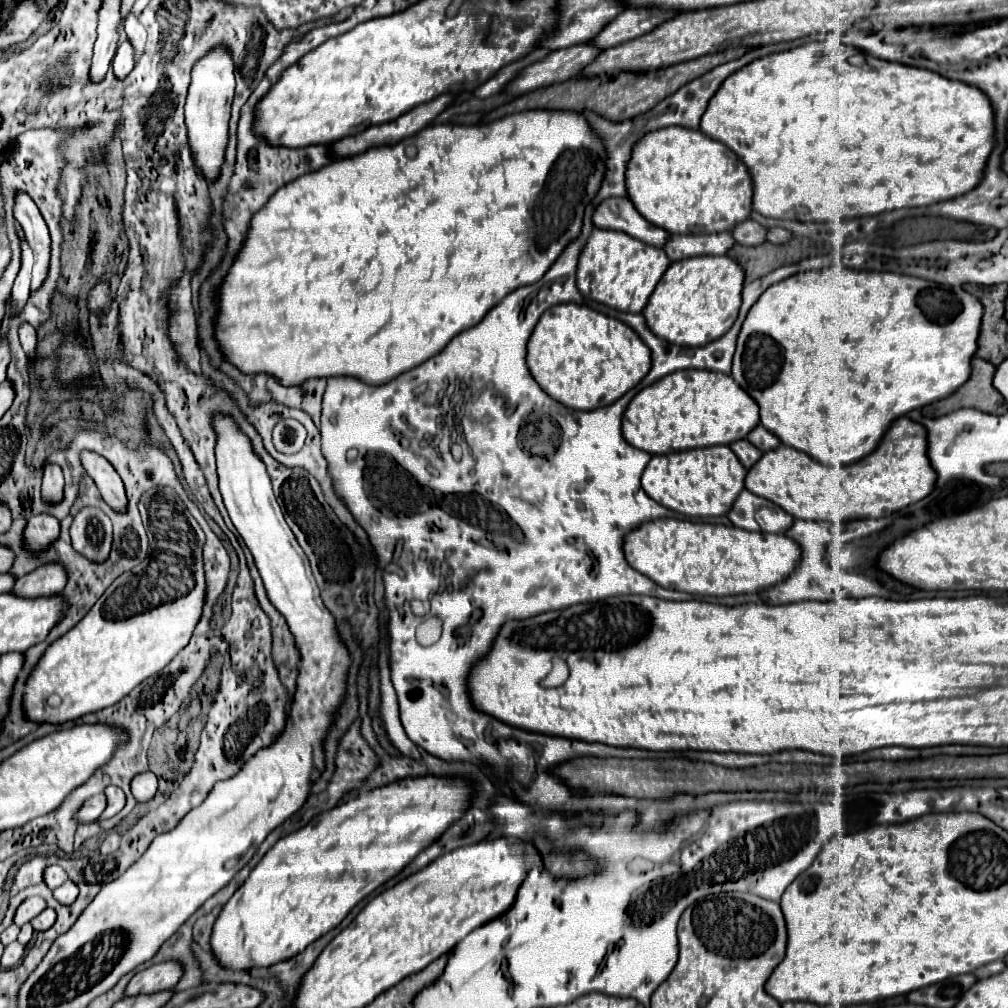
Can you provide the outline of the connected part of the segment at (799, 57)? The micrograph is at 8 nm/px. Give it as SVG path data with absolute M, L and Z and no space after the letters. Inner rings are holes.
M807 42L793 50L773 52L743 66L737 74L731 74L719 86L719 92L715 92L715 96L711 98L707 112L701 116L699 128L709 138L731 148L747 166L753 180L753 210L767 218L799 222L831 222L855 216L875 216L897 208L929 206L941 200L961 196L975 188L975 184L979 184L987 164L987 156L993 148L993 108L987 96L983 96L983 92L979 92L977 88L971 88L963 82L947 80L931 70L877 60L853 46L839 46L829 50L823 42Z

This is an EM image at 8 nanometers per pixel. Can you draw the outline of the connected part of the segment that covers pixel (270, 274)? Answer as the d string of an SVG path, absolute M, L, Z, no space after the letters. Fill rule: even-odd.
M519 112L519 114L509 114L505 118L499 118L495 122L489 122L489 124L479 124L479 126L459 126L459 124L433 124L433 126L427 126L423 128L417 136L412 136L395 144L395 146L385 146L385 148L371 148L367 150L365 154L361 156L353 156L353 158L343 158L343 160L335 160L315 172L309 172L305 176L301 176L299 180L293 180L291 184L285 184L283 188L279 188L279 192L275 192L275 196L271 196L271 200L251 218L251 232L247 232L247 240L243 240L243 248L241 252L237 252L227 276L223 278L221 286L217 288L217 316L215 316L215 340L219 344L219 350L223 354L223 358L233 364L239 372L243 374L267 374L267 376L273 376L277 378L283 386L295 386L295 384L303 384L303 380L311 380L311 378L331 378L331 376L353 376L365 384L371 384L371 386L379 386L379 384L387 384L391 382L395 376L423 364L425 360L429 360L431 356L439 354L449 342L453 336L457 336L459 332L479 324L483 320L483 316L493 308L497 306L509 292L517 290L519 286L525 286L525 284L533 284L537 280L541 280L541 276L549 270L549 266L559 258L559 254L563 252L563 248L575 240L575 236L579 236L579 230L581 230L581 222L583 222L583 210L585 210L585 204L591 202L591 198L597 194L599 190L599 184L603 180L603 172L605 172L605 148L601 144L601 140L591 134L591 128L587 124L587 120L583 116L579 116L577 112ZM553 164L555 164L555 216L553 216L553 186L547 184L547 180L551 178L551 170L553 170ZM537 194L539 194L539 248L537 248Z

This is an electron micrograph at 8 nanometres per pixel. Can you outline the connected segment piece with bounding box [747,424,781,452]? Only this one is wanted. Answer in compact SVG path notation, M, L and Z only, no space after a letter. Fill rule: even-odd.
M761 424L759 426L755 426L749 434L747 434L747 440L755 446L755 448L759 448L761 452L767 452L767 450L773 450L773 448L777 448L781 442L779 442L779 438L775 438L775 434L771 434L767 428L763 428Z

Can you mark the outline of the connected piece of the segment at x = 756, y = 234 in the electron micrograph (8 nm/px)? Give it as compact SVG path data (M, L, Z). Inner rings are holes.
M743 220L731 230L731 236L735 238L737 244L759 246L765 242L765 228L755 220Z

